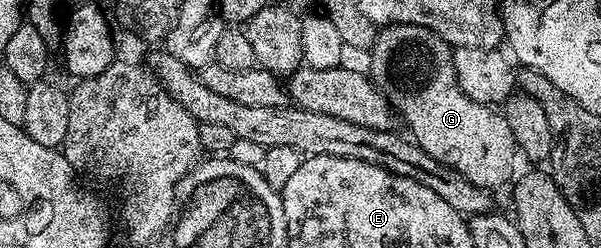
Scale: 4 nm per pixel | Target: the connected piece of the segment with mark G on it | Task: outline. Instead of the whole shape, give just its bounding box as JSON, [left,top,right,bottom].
[368,23,516,189]

